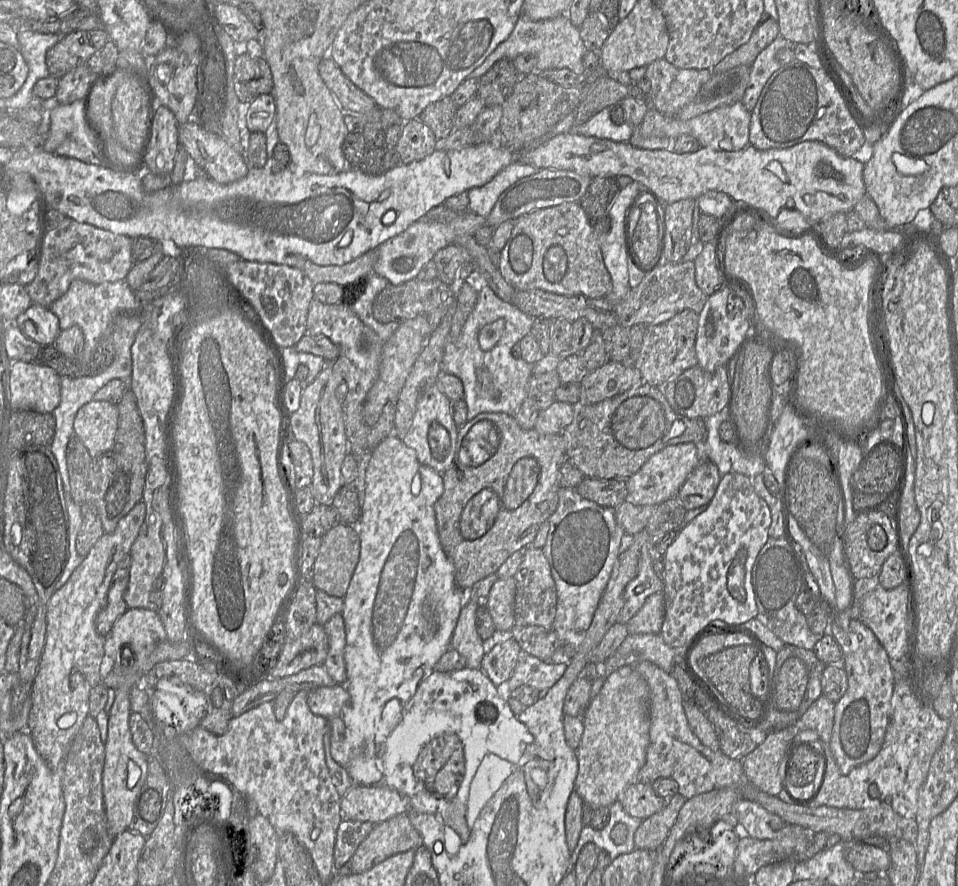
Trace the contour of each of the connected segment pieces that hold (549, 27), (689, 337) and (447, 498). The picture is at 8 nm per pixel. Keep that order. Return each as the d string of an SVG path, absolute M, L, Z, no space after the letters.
M567 13L555 18L538 21L531 20L521 14L509 37L501 42L468 77L479 79L496 61L503 58L514 60L522 53L531 53L536 56L537 63L534 73L566 68L576 74L582 75L585 73L583 57L586 51L579 30L571 23Z
M683 310L667 317L669 318L662 324L648 326L636 362L644 384L660 388L685 370L697 365L695 340L699 315L693 310Z
M481 413L458 428L455 456L442 475L444 491L434 511L440 544L454 566L460 589L471 589L478 581L495 574L514 552L531 546L540 526L557 509L560 467L564 461L563 433L545 435L535 428L525 430L514 416L506 413Z

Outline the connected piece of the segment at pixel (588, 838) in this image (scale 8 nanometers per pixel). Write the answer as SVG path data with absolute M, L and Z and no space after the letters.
M615 802L608 807L594 810L590 825L584 825L575 850L571 853L571 870L586 844L595 844L600 850L606 851L613 861L620 855L628 854L636 849L634 836L643 820L629 815L620 802Z

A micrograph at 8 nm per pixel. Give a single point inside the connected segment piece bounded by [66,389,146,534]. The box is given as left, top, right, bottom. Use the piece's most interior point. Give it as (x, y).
(114, 482)

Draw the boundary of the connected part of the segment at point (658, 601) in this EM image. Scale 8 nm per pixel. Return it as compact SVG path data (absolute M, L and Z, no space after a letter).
M662 591L652 594L641 609L627 623L628 633L660 634L665 615L664 594Z

